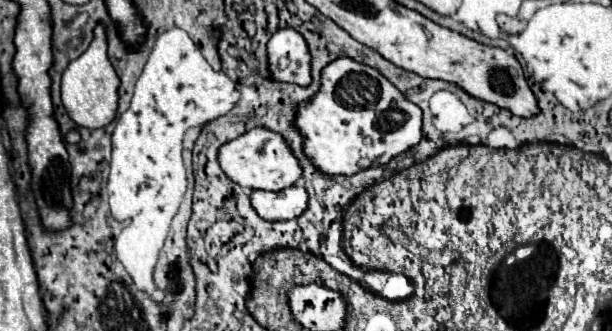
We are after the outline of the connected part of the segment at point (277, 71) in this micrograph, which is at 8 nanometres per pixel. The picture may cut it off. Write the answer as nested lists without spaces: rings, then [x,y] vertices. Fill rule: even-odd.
[[[280,28],[272,34],[266,46],[268,74],[276,82],[294,82],[300,86],[310,84],[310,54],[308,46],[292,28]]]

